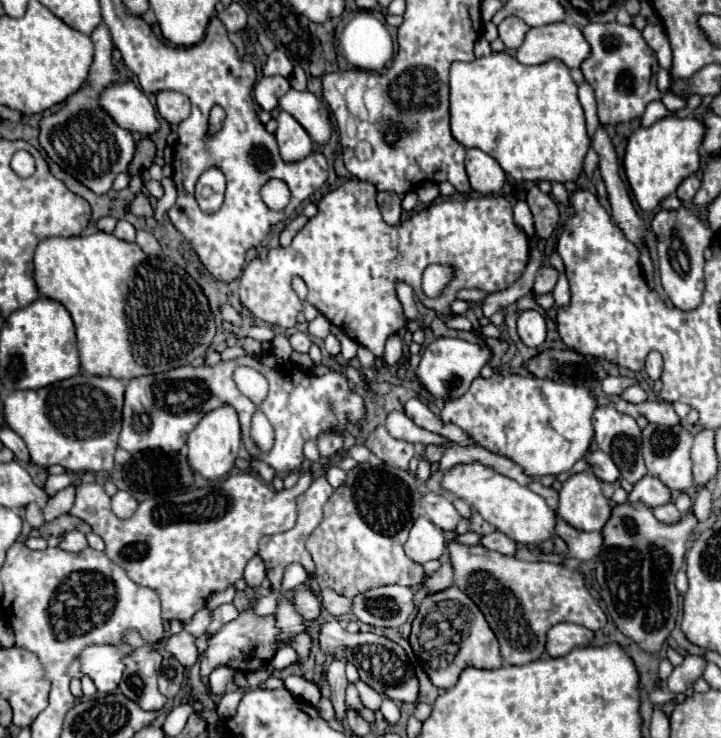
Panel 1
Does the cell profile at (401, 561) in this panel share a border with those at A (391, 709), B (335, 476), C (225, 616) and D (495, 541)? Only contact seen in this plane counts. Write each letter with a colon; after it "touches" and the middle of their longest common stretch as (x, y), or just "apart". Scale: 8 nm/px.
A: apart
B: touches (343, 482)
C: apart
D: apart

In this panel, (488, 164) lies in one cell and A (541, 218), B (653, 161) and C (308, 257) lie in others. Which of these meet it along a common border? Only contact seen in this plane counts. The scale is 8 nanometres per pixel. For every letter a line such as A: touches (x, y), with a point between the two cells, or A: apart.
A: apart
B: apart
C: touches (488, 194)

